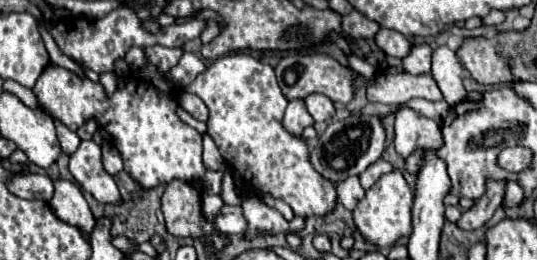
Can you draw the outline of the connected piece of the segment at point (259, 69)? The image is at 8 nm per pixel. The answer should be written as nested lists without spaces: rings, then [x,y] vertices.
[[[227,54],[227,56],[217,58],[203,74],[199,74],[185,88],[185,92],[197,94],[205,102],[209,110],[207,132],[217,144],[223,160],[239,176],[239,182],[245,194],[255,194],[259,198],[263,194],[269,194],[271,198],[287,202],[293,208],[295,216],[301,216],[301,218],[309,218],[309,216],[325,218],[327,214],[333,212],[337,204],[337,188],[333,186],[331,180],[315,172],[309,160],[309,148],[307,148],[305,138],[299,138],[283,128],[283,112],[287,108],[287,98],[279,90],[275,72],[269,64],[263,64],[261,60],[255,60],[249,54]]]

